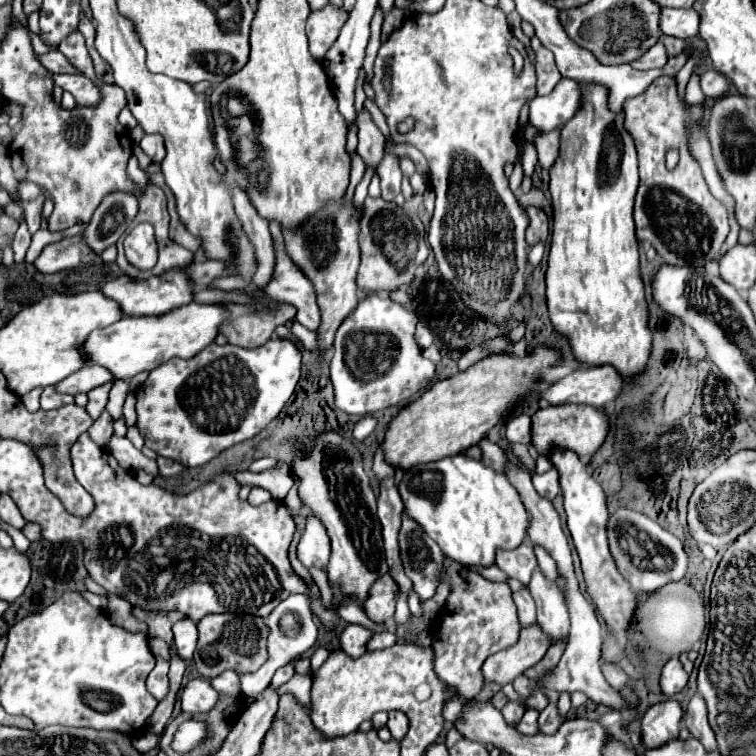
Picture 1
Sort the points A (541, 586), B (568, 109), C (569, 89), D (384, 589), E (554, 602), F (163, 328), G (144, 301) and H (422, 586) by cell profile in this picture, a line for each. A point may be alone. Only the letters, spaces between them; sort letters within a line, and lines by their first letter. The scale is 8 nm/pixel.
A E
B C
D
F
G
H

